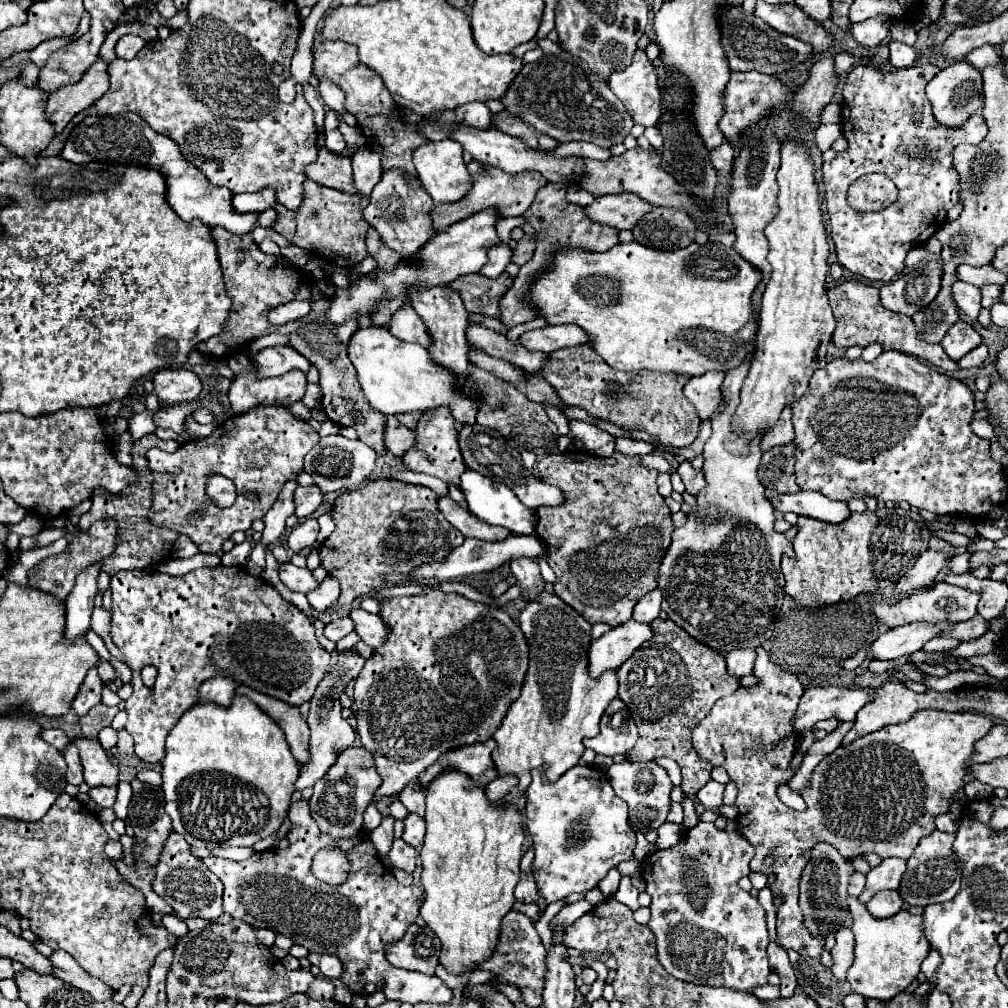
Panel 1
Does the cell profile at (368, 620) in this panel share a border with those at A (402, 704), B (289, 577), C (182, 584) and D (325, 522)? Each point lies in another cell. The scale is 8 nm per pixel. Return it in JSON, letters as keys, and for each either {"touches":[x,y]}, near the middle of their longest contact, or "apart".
{"A":{"touches":[385,625]},"B":"apart","C":"apart","D":"apart"}

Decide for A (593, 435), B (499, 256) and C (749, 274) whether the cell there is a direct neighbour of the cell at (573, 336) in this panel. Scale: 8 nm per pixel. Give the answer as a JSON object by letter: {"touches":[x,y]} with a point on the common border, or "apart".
{"A":"apart","B":"apart","C":{"touches":[574,324]}}

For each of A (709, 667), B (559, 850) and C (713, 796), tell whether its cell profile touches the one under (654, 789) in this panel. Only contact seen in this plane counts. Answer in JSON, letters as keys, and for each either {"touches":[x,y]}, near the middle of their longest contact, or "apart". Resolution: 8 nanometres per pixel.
{"A":{"touches":[638,760]},"B":{"touches":[622,800]},"C":"apart"}

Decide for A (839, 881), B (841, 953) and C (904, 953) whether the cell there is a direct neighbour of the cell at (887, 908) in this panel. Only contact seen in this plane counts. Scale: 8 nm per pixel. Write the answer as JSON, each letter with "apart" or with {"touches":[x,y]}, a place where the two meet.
{"A":"apart","B":"apart","C":{"touches":[880,918]}}

